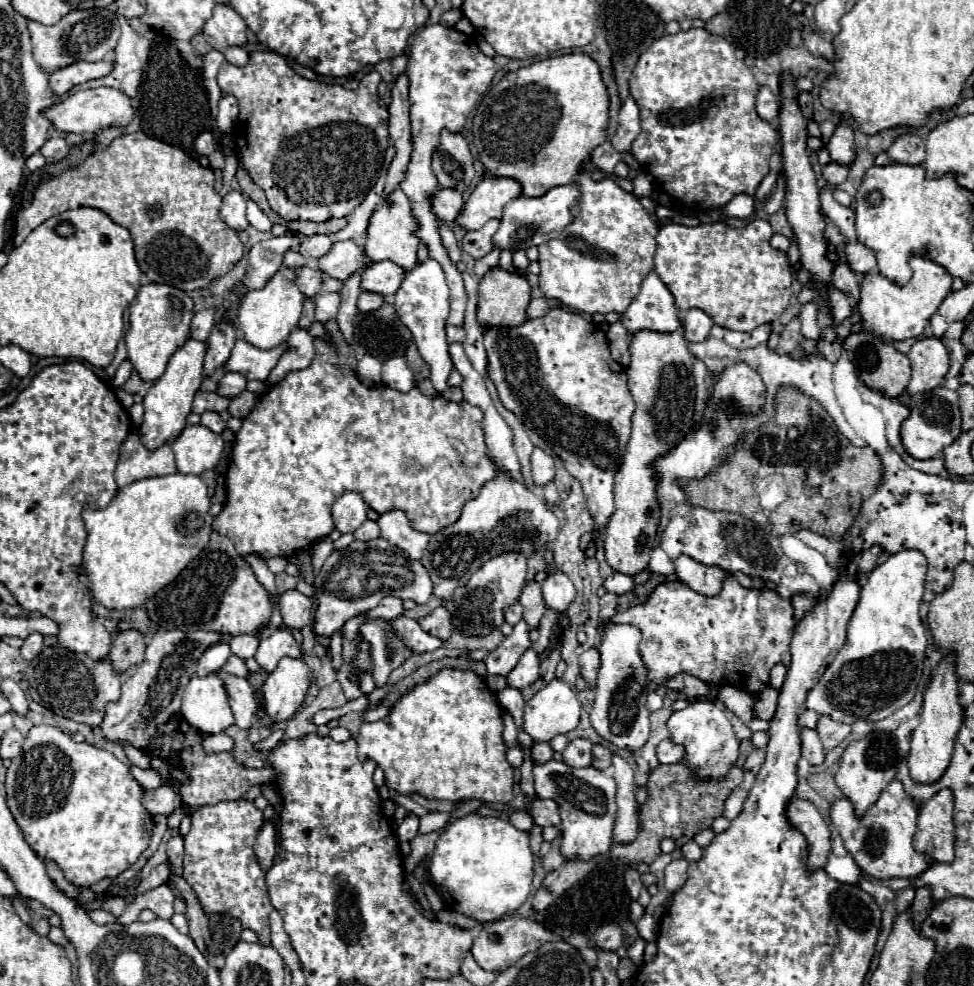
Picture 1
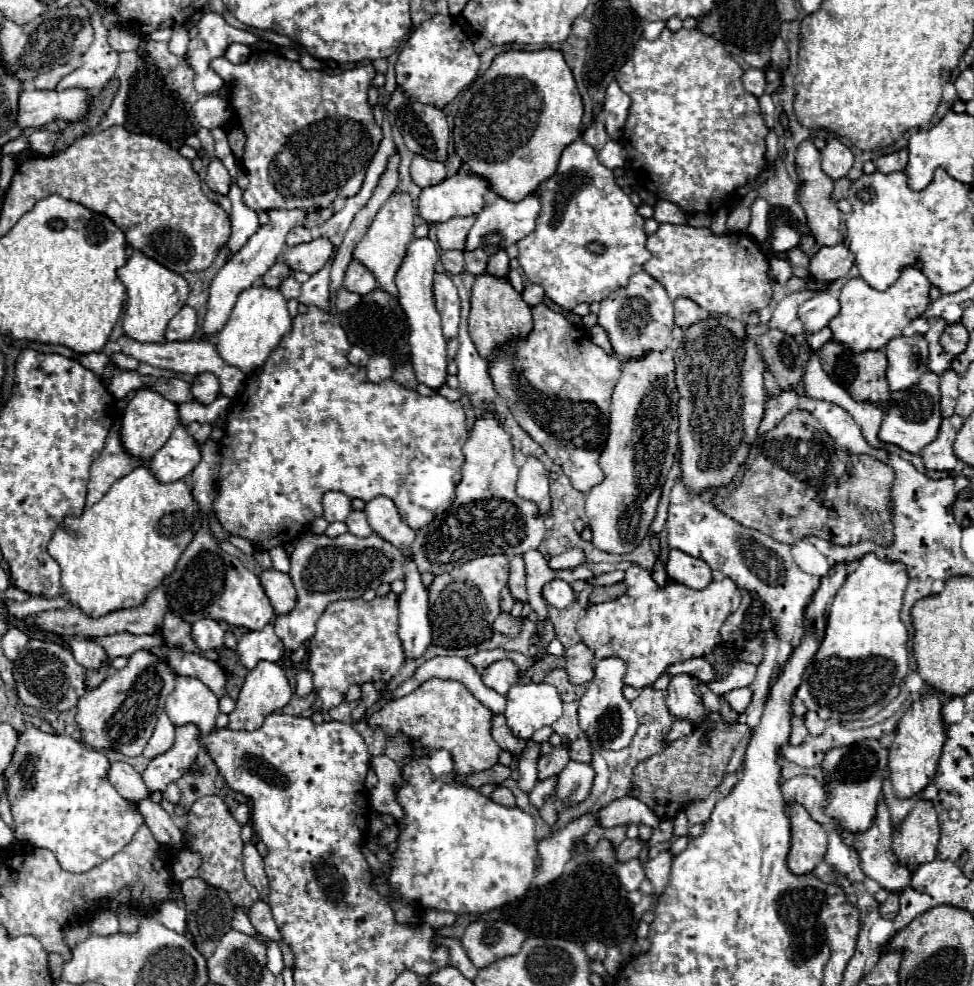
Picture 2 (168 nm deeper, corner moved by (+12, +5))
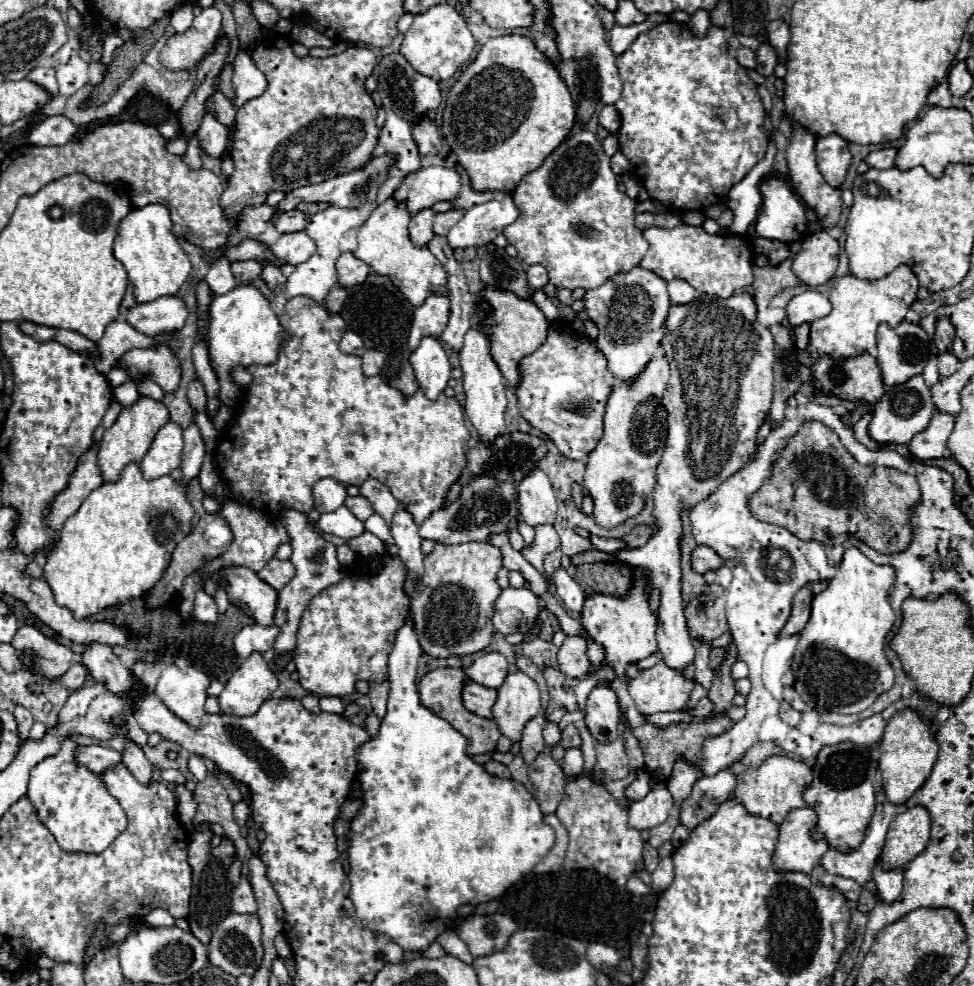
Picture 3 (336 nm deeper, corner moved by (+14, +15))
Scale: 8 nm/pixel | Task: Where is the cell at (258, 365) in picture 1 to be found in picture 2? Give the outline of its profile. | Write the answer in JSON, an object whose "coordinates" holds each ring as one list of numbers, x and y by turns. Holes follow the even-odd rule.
{"coordinates":[[127,336,119,338,123,354,147,362,157,368,165,368,181,374,219,374,219,364,223,358,217,352,217,346,207,340,189,340,189,342,165,342,165,344,141,344]]}

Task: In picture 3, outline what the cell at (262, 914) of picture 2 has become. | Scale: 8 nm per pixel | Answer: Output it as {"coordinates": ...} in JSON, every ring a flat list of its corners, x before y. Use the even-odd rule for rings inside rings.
{"coordinates":[[241,876,239,884,231,892,231,908,237,914,255,914,257,912,257,902,251,890,251,884,247,876]]}

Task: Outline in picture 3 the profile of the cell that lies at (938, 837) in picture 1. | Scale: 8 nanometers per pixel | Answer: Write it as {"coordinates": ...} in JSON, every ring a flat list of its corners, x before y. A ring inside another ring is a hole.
{"coordinates":[[915,806,897,814,887,830,887,840,879,856,879,864,885,870,907,866,917,854,921,854,929,842,931,818,923,806]]}

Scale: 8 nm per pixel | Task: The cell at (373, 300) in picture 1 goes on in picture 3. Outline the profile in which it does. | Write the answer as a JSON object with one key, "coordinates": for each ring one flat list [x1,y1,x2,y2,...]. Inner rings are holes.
{"coordinates":[[333,286,331,292,329,292,329,296,325,298,325,310,327,310,329,314,337,314,337,312,341,310,345,298,347,298,345,288,341,288,341,286]]}

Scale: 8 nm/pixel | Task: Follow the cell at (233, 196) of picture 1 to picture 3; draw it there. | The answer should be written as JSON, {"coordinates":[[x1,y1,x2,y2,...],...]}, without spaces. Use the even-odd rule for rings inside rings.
{"coordinates":[[207,112,199,130,197,130,197,140,201,144,201,148,213,156,213,158,221,158,223,152,225,152,225,146,227,146,227,126,221,124,217,120,217,114,215,112]]}

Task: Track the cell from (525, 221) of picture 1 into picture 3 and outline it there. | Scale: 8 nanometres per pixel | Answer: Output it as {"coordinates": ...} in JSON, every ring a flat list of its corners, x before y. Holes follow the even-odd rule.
{"coordinates":[[503,194,499,200,491,200,467,210,461,222,447,232,447,244,453,250,485,246,493,242,495,236,499,236,511,222,515,222,517,216,519,208,515,206,511,194]]}

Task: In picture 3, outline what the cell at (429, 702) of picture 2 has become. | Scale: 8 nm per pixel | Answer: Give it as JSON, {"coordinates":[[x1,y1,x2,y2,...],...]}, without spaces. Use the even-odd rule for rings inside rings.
{"coordinates":[[437,668,437,670,429,672,429,674,425,674,419,680,421,704,427,706,429,710,433,710,443,720,447,720,453,728,457,728,469,740,469,746,467,746,467,754,469,756,493,752,501,732,499,732,499,728,497,728,497,724,493,720,485,720,481,716,473,716,473,712,465,710,465,706,461,704,461,690,463,690,463,682,465,680,467,680,467,676,465,676,465,672,461,668]]}

